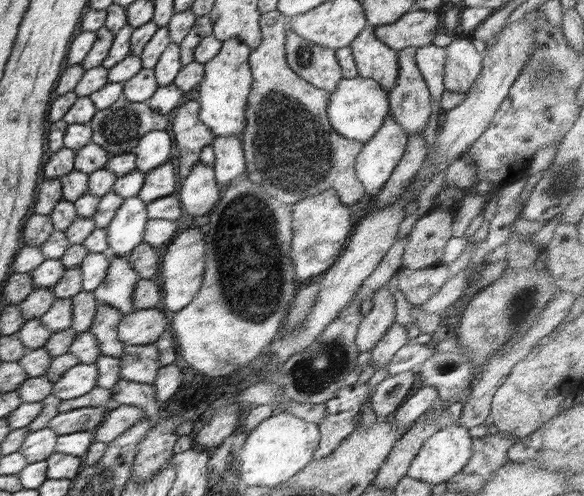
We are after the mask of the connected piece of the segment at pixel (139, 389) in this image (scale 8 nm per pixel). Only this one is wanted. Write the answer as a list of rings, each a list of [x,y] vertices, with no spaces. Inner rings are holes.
[[[120,378],[120,381],[117,381],[111,390],[111,399],[116,400],[119,405],[133,405],[143,409],[148,419],[150,419],[152,427],[156,426],[160,421],[159,413],[162,409],[162,403],[156,399],[156,390],[153,384],[136,383]]]

